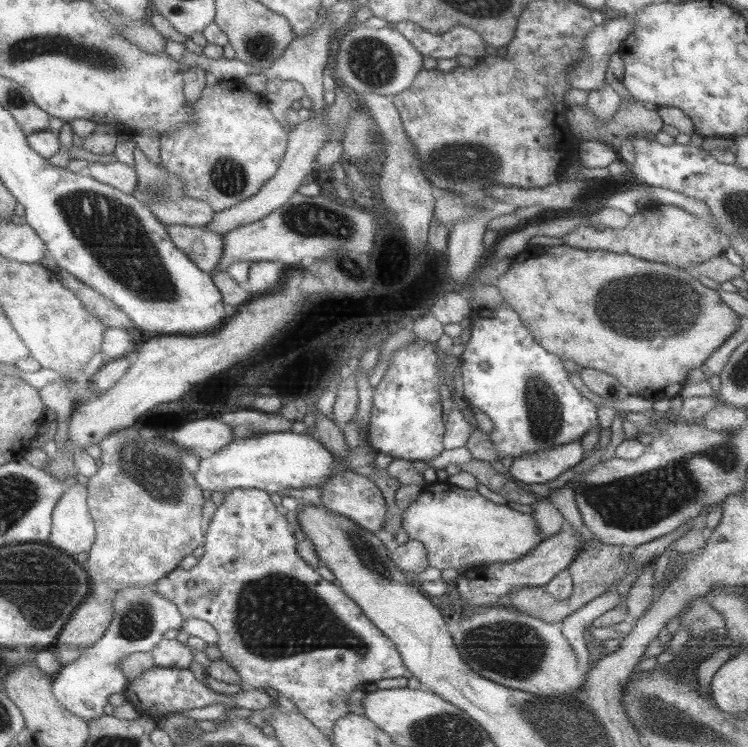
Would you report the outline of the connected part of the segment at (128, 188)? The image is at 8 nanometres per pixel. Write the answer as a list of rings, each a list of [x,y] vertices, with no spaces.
[[[91,162],[90,176],[98,182],[113,186],[124,194],[133,194],[137,187],[137,176],[135,168],[127,166],[122,162],[110,162],[110,164],[100,164],[100,162]]]

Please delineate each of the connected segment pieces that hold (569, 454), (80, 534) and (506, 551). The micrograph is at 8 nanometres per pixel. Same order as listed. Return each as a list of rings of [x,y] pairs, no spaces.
[[[572,441],[540,452],[521,454],[513,460],[509,471],[524,485],[544,484],[569,468],[578,468],[585,455],[582,441]]]
[[[68,482],[51,517],[53,526],[50,538],[48,538],[48,544],[54,548],[64,550],[66,554],[72,555],[72,558],[75,558],[80,553],[88,553],[97,538],[95,520],[90,515],[87,499],[88,489],[86,486],[78,482]]]
[[[445,478],[422,486],[421,494],[402,512],[402,528],[409,539],[422,542],[426,547],[428,564],[440,571],[454,569],[462,574],[462,566],[473,564],[487,565],[492,563],[510,563],[524,558],[544,539],[539,532],[533,514],[522,514],[512,510],[508,505],[494,504],[483,498],[477,490],[466,490],[454,486]]]

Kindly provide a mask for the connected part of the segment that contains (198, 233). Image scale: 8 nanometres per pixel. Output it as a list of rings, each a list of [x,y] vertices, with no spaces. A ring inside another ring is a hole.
[[[167,225],[167,229],[174,244],[189,256],[200,270],[213,272],[213,268],[222,258],[224,234],[216,234],[205,226]]]

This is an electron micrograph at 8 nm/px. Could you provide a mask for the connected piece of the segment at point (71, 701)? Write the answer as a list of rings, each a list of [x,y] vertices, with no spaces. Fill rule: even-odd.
[[[156,584],[144,587],[126,587],[119,590],[113,600],[114,618],[109,624],[106,633],[92,644],[72,663],[65,664],[53,676],[53,691],[55,697],[72,713],[80,718],[88,720],[104,715],[104,706],[108,704],[108,698],[112,694],[120,694],[127,687],[127,678],[121,669],[121,660],[134,652],[152,651],[160,643],[168,630],[180,629],[185,621],[178,607],[169,600],[161,597],[155,590]]]

